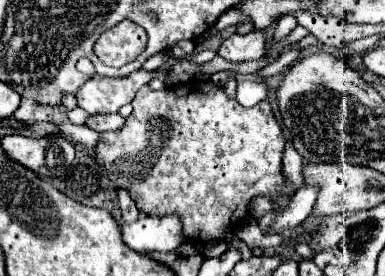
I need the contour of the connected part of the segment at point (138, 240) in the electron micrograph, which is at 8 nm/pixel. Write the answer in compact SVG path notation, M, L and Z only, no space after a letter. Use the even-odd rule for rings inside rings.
M140 214L136 222L122 226L122 240L138 254L168 252L184 244L178 218L152 218L146 214Z

